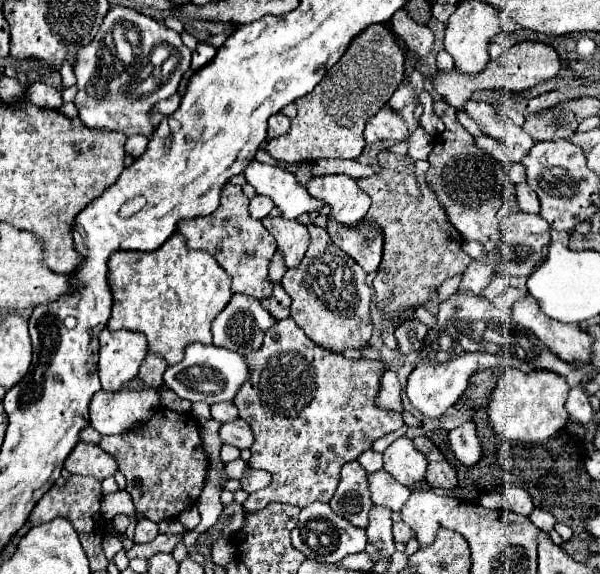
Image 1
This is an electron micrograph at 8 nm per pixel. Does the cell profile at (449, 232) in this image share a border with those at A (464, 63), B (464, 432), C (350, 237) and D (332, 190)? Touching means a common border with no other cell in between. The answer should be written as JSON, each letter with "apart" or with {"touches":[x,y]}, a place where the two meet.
{"A":"apart","B":"apart","C":{"touches":[382,237]},"D":{"touches":[364,193]}}

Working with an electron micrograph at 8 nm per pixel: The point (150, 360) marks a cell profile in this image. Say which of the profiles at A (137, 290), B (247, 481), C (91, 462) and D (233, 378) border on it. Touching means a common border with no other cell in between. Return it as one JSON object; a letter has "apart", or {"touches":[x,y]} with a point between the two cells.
{"A":{"touches":[160,355]},"B":"apart","C":"apart","D":{"touches":[163,374]}}

